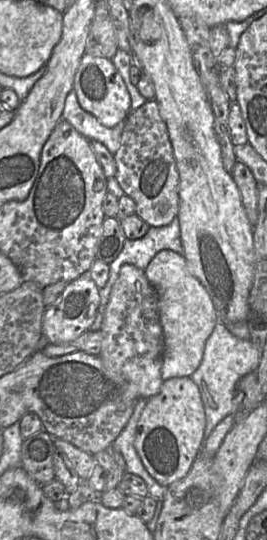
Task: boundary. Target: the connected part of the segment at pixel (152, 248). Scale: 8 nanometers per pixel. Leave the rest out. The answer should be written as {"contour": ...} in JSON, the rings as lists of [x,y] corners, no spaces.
{"contour":[[[178,216],[167,226],[150,227],[140,239],[126,238],[122,251],[110,264],[110,277],[107,284],[99,290],[100,306],[89,330],[97,332],[102,328],[111,290],[119,277],[121,267],[124,264],[131,264],[145,270],[156,254],[162,250],[172,250],[184,256]]]}

